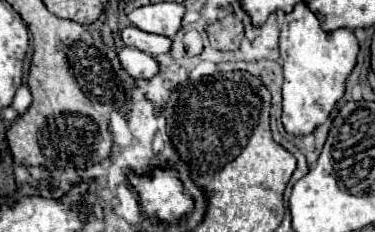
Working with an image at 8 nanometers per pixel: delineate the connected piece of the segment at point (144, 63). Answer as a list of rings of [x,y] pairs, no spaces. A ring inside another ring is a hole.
[[[128,46],[120,48],[118,60],[120,60],[122,68],[136,80],[146,80],[146,78],[152,78],[158,74],[158,62],[152,56],[144,54],[136,48],[128,48]]]

